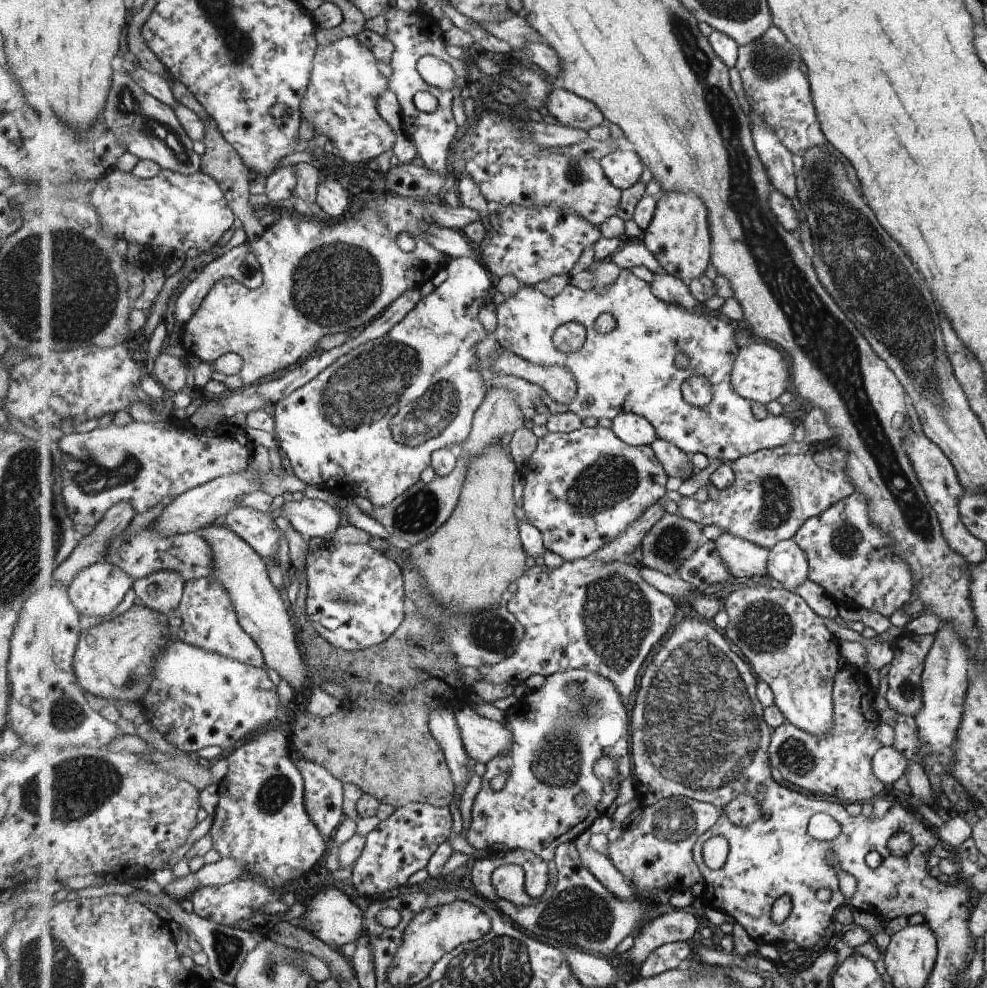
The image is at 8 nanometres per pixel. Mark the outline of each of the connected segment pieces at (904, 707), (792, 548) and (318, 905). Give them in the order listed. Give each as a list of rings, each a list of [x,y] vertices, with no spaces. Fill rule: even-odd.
[[[903,632],[899,637],[890,643],[892,648],[892,661],[887,668],[887,692],[885,692],[885,701],[891,709],[898,714],[906,716],[915,716],[920,713],[923,705],[923,695],[921,694],[920,678],[923,675],[924,659],[928,651],[932,648],[933,636],[917,635]]]
[[[795,538],[779,542],[771,549],[768,568],[774,583],[793,593],[809,577],[807,554]]]
[[[326,887],[321,889],[305,906],[304,915],[301,922],[304,929],[309,930],[314,936],[317,936],[322,942],[341,948],[345,944],[358,944],[359,938],[368,932],[366,929],[365,916],[361,908],[339,888]]]

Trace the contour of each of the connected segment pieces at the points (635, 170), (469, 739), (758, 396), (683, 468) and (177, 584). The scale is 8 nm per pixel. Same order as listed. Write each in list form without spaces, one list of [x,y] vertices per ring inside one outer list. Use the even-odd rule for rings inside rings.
[[[620,149],[603,156],[600,166],[609,181],[621,190],[636,186],[641,181],[645,168],[640,155],[635,150],[629,152]]]
[[[472,706],[457,710],[456,718],[465,749],[473,761],[487,764],[511,750],[513,732],[504,723],[480,716]]]
[[[755,342],[745,348],[740,348],[737,361],[733,364],[732,386],[737,390],[737,394],[747,398],[752,403],[770,404],[776,401],[791,384],[791,372],[789,372],[789,362],[785,360],[783,352],[779,352],[771,344]]]
[[[658,437],[653,442],[653,450],[657,457],[664,464],[669,477],[677,477],[682,480],[689,479],[689,474],[696,471],[690,462],[691,456],[687,455],[681,448],[678,448],[673,442],[668,442]]]
[[[155,572],[143,580],[136,580],[132,589],[147,608],[167,616],[177,610],[184,596],[185,580],[179,572]]]

